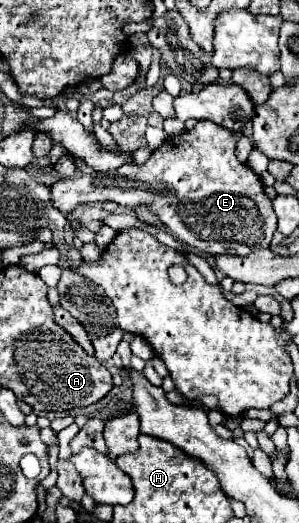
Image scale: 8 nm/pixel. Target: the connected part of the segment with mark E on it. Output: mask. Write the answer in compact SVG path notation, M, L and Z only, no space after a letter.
M199 120L193 130L183 130L181 134L169 136L143 166L123 166L123 170L113 172L91 172L83 176L75 176L71 180L55 182L51 190L51 202L61 214L73 212L79 204L87 202L105 202L113 200L119 206L135 208L135 202L155 202L155 214L165 222L165 226L173 232L177 240L187 246L193 246L207 254L231 254L231 256L247 256L251 250L269 248L273 232L277 230L277 216L273 212L271 200L263 194L263 184L259 176L247 166L241 164L235 156L237 140L241 132L223 130L213 122Z

